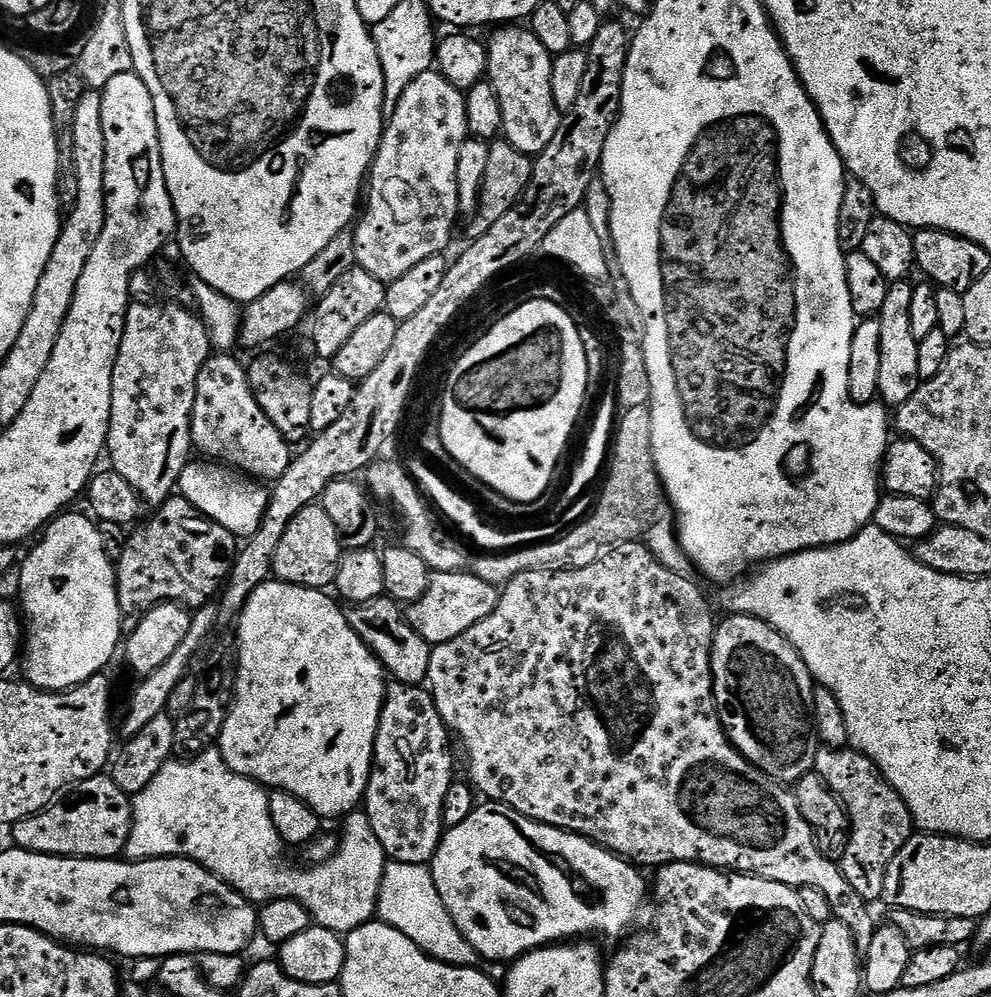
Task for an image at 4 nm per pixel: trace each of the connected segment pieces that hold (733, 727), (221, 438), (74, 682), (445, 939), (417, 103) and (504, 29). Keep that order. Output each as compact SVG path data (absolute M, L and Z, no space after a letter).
M728 614L717 623L712 639L712 693L728 741L758 770L785 786L795 785L816 767L816 752L822 747L816 735L814 683L806 662L778 630L758 616Z
M213 354L198 374L192 411L192 447L201 457L219 462L249 478L260 482L275 482L282 474L286 474L294 459L294 452L288 441L282 438L282 434L278 434L278 426L274 426L274 422L266 418L262 406L258 406L250 390L248 369L243 363L240 365L234 357L232 354Z
M65 511L43 529L42 535L35 541L36 549L25 560L23 557L18 568L18 604L26 621L26 639L22 645L23 679L45 692L67 692L90 677L101 675L122 644L113 557L108 557L104 549L104 536L99 532L101 529L97 521L91 515L83 516L72 511Z
M397 860L385 863L376 916L379 923L389 924L394 930L406 934L410 942L417 944L427 956L433 956L435 960L456 964L459 968L481 967L482 957L478 950L466 942L462 930L454 926L454 918L450 918L442 902L442 894L438 894L438 886L434 886L431 867Z
M433 70L414 78L414 82L410 82L406 94L402 94L402 102L398 102L394 114L387 117L384 126L384 137L380 140L380 148L376 151L376 159L372 162L370 175L366 180L366 199L363 201L362 211L355 221L354 231L352 232L354 254L356 255L358 267L366 270L366 274L374 274L374 278L378 278L385 286L393 284L398 278L402 278L402 274L407 274L413 266L418 266L418 262L422 262L425 258L439 256L449 251L447 249L448 243L451 242L452 231L456 228L456 218L458 219L461 215L458 200L458 154L461 153L462 144L469 140L464 97L465 93L459 92L454 86L450 86L450 82L446 82L446 78L439 70Z
M500 26L495 29L488 46L487 83L498 94L502 110L503 139L510 141L518 150L530 157L539 156L546 146L550 146L562 113L554 102L554 90L550 90L552 73L552 53L538 42L538 38L528 26Z

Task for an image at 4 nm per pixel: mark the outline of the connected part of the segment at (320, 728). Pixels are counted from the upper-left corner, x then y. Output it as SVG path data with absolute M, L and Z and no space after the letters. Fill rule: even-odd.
M269 578L266 583L252 591L246 606L240 611L238 617L240 629L237 630L236 636L234 635L234 643L238 649L236 695L232 697L232 707L229 708L228 717L222 726L218 751L222 754L230 771L255 780L265 789L289 792L302 798L306 802L306 806L310 806L322 818L328 818L328 816L344 818L349 812L357 811L358 805L364 799L364 791L372 773L372 755L374 754L380 711L384 705L386 673L378 662L378 658L364 645L362 638L358 638L358 634L354 634L345 609L331 595L329 595L330 597L328 595L327 591L319 588L294 586L275 578Z

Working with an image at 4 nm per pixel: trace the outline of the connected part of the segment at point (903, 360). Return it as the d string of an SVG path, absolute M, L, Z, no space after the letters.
M897 280L886 294L886 302L879 314L882 326L882 363L878 373L879 399L889 409L901 408L920 388L918 374L918 346L920 341L910 331L910 301L914 298L914 287L908 280Z

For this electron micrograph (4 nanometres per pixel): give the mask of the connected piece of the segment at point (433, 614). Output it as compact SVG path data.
M472 571L433 572L430 586L426 586L426 594L418 598L418 602L407 605L406 615L410 626L427 644L437 645L450 642L450 638L458 638L458 634L466 634L470 626L482 622L489 614L494 614L494 606L498 606L501 589L490 582L482 582Z

